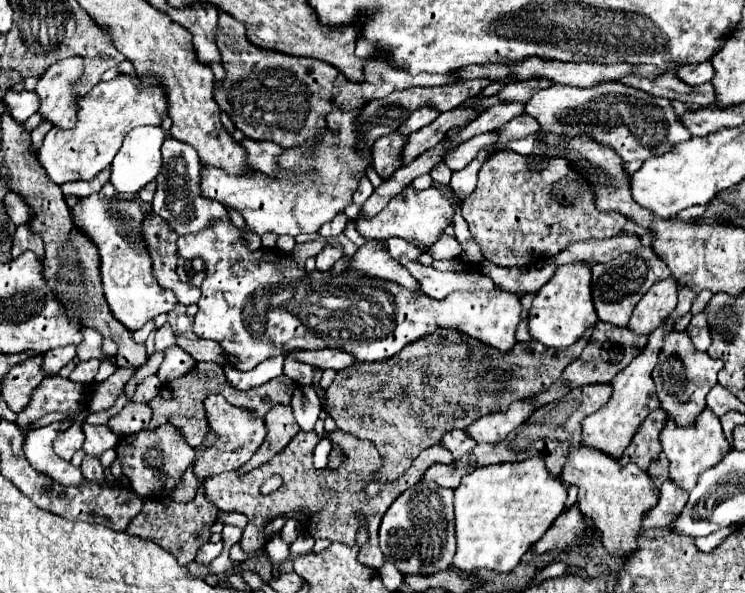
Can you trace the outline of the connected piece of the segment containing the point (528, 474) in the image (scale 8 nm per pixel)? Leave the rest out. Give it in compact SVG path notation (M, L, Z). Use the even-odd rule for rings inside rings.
M542 457L486 465L468 473L454 491L458 539L454 567L460 571L492 569L510 573L528 547L538 541L566 509L568 487L558 477L550 475Z

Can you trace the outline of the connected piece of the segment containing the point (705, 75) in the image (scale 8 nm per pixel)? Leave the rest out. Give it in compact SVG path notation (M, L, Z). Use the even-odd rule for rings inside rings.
M702 61L700 65L684 65L680 71L678 71L678 79L682 79L684 83L688 85L702 85L702 83L708 83L712 81L712 61Z

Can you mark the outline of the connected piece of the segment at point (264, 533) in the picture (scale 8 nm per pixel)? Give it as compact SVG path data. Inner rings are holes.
M340 429L332 431L332 433L324 433L324 437L336 445L342 447L344 451L344 459L342 465L338 469L316 469L312 463L314 457L314 447L318 443L318 435L316 433L304 433L298 431L296 437L292 437L290 445L276 453L276 457L272 457L272 461L266 461L264 465L260 465L260 469L252 469L248 473L220 473L218 477L208 477L208 481L204 481L204 495L208 497L208 501L212 501L218 507L230 507L234 511L240 511L248 517L248 525L244 529L244 537L240 539L240 547L242 551L252 557L256 551L264 549L266 539L272 539L274 535L278 535L282 531L282 527L286 525L288 519L296 519L304 531L308 531L314 539L328 539L328 541L338 541L338 543L346 543L348 547L356 545L356 515L364 513L368 519L368 533L370 539L366 543L364 549L358 551L358 561L366 567L372 569L380 569L384 565L384 557L382 551L378 547L378 527L382 521L382 515L386 513L386 509L394 503L394 499L410 489L412 485L416 485L420 481L420 475L424 473L424 469L428 469L432 463L452 463L454 457L452 453L442 445L432 445L428 449L424 449L412 463L412 467L404 471L404 474L398 481L388 483L380 495L376 495L374 499L368 499L362 491L360 481L368 481L372 477L374 471L380 469L380 455L376 451L376 447L370 441L360 441ZM280 475L282 477L282 487L270 495L262 495L260 487L264 485L264 481L268 477Z

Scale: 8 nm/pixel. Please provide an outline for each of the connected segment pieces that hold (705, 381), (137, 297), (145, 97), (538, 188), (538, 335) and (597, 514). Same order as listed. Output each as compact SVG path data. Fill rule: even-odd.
M670 331L664 337L664 347L660 351L656 369L652 373L656 383L656 395L660 399L660 407L668 413L668 417L680 425L688 427L696 421L698 413L706 409L706 395L708 391L718 383L718 371L722 369L722 363L708 357L708 353L698 351L686 333Z
M94 193L78 201L72 207L74 223L94 241L100 251L100 269L104 295L110 305L112 315L126 325L128 329L140 329L148 319L154 319L160 313L170 313L176 305L176 295L170 289L164 289L156 283L152 275L152 261L142 241L142 211L138 203L118 201L116 197L102 197L102 193Z
M118 73L112 81L98 83L84 97L84 105L78 111L78 123L72 129L52 127L46 133L42 147L38 149L38 161L46 169L50 181L56 185L68 181L90 181L112 163L124 137L134 127L162 125L168 115L168 93L164 93L164 87L158 83L146 85L142 77L136 79L138 83L134 83L128 73Z
M498 151L482 165L474 193L462 203L472 239L480 245L484 259L498 267L534 265L576 241L610 239L628 223L628 217L618 211L596 209L596 193L572 161L544 157L538 165L540 169L534 169L526 155Z
M582 261L558 267L554 277L536 293L528 319L530 319L530 335L542 345L554 349L572 347L590 327L598 323L590 293L590 267Z
M578 445L578 449L568 451L560 479L578 485L578 507L594 521L608 553L616 553L618 557L628 555L636 547L644 513L658 501L658 487L650 481L648 473L634 463L622 465L618 459L608 457L590 445Z

